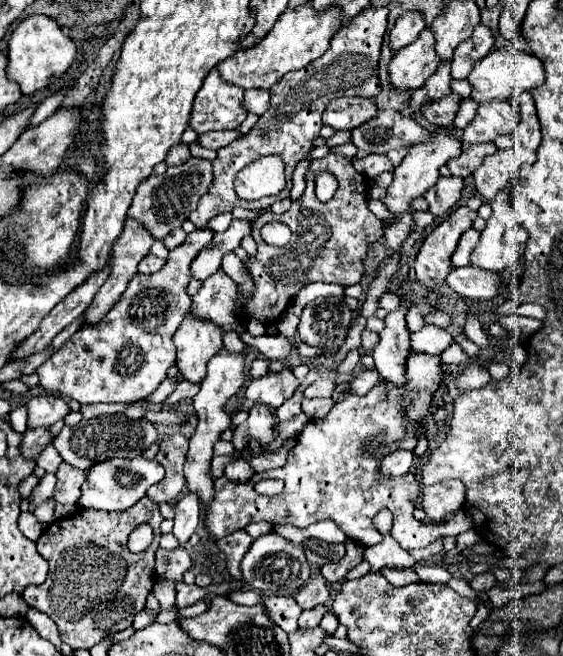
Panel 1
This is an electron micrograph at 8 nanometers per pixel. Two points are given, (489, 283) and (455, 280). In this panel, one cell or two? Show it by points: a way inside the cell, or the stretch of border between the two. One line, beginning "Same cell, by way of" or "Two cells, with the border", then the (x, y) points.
Same cell, by way of (463, 289)

